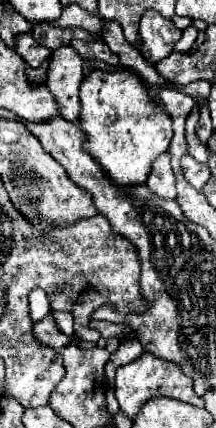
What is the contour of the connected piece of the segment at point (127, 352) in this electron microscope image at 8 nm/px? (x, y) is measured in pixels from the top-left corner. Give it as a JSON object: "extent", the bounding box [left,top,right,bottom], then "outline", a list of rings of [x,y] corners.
{"extent":[105,339,143,385],"outline":[[[129,339],[129,341],[121,343],[119,349],[111,355],[111,359],[109,359],[107,365],[105,365],[105,377],[107,377],[107,383],[113,385],[113,379],[115,379],[115,371],[117,371],[117,367],[121,367],[121,365],[125,365],[125,363],[137,359],[141,353],[143,353],[143,349],[141,349],[141,343],[139,343],[139,341]]]}

